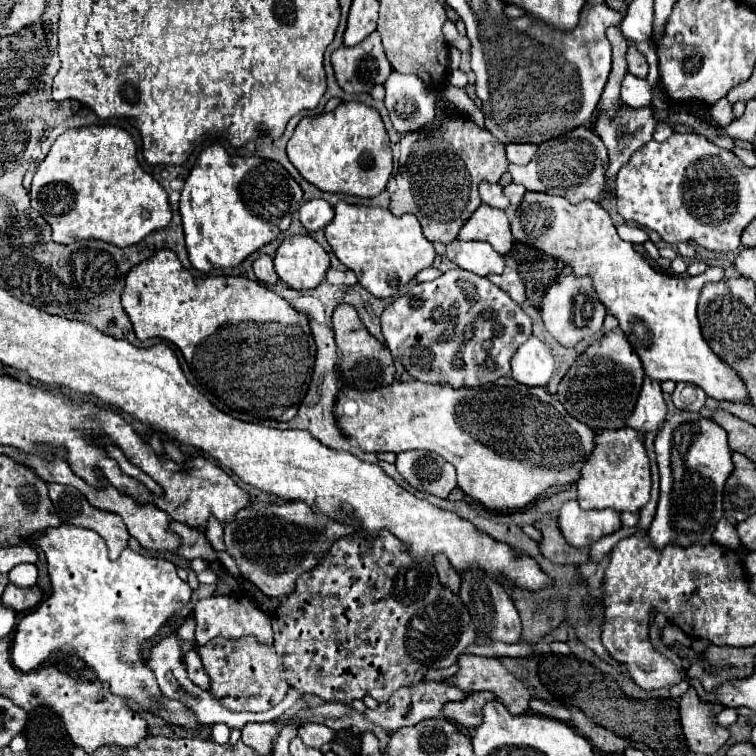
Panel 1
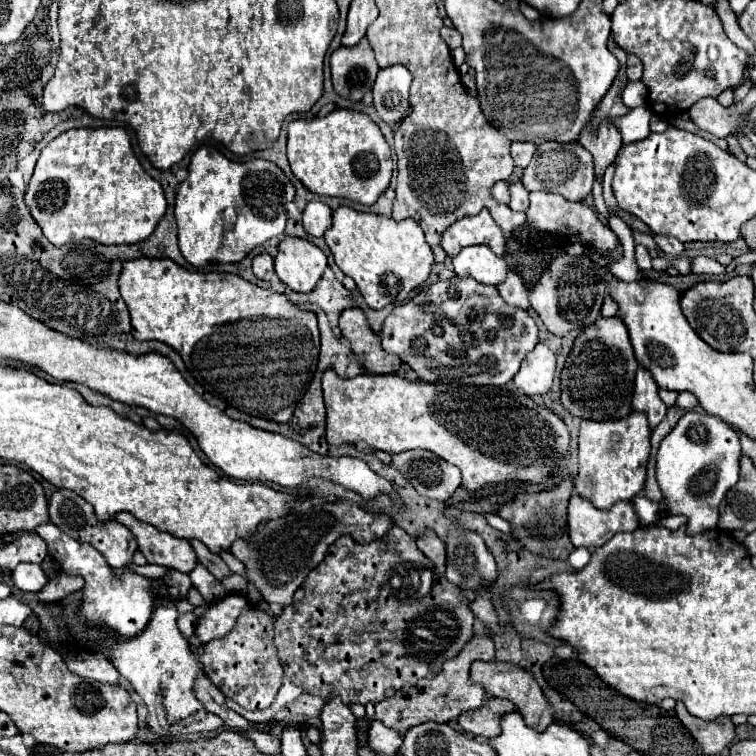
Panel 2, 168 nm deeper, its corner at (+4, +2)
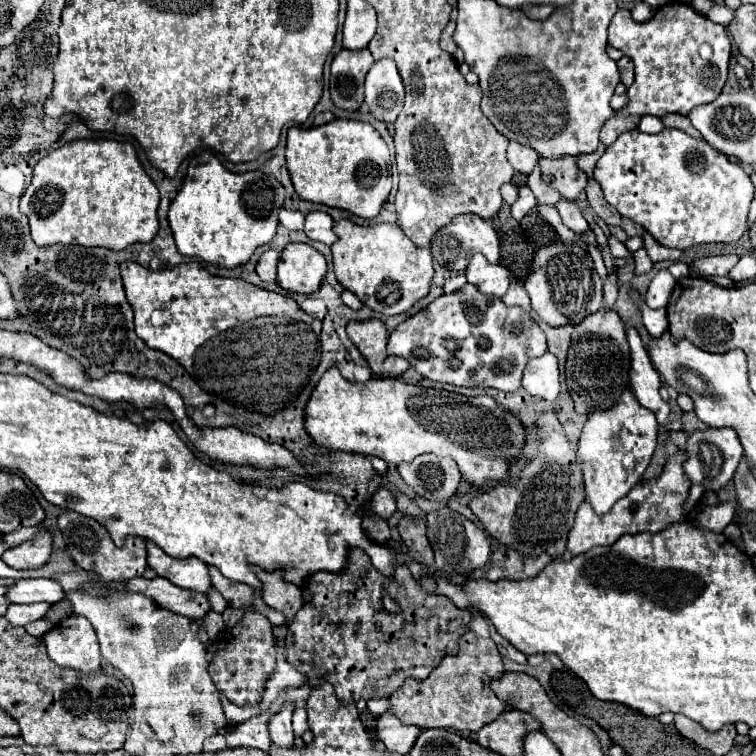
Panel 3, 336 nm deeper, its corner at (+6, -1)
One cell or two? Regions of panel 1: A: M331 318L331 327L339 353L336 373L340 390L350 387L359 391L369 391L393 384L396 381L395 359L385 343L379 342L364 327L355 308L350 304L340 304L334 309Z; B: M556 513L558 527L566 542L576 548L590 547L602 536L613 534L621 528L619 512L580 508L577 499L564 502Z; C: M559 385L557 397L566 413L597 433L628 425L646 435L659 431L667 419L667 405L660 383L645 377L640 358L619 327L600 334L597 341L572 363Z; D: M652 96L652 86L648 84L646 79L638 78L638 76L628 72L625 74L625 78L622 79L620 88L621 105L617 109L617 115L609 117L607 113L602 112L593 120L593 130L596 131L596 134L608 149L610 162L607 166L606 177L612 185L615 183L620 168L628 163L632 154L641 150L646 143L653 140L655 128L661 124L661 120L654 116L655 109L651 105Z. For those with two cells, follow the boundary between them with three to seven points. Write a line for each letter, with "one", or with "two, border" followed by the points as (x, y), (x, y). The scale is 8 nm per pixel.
A: one
B: one
C: two, border (645, 377), (642, 380), (633, 410), (626, 420), (627, 424)
D: two, border (621, 103), (625, 102), (631, 106), (650, 105)

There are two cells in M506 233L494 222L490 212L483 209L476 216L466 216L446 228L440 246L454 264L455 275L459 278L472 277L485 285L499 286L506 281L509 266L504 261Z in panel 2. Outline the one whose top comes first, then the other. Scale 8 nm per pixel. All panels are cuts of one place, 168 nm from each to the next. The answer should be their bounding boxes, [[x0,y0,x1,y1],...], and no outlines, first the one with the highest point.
[[440,209,506,258],[451,245,509,286]]

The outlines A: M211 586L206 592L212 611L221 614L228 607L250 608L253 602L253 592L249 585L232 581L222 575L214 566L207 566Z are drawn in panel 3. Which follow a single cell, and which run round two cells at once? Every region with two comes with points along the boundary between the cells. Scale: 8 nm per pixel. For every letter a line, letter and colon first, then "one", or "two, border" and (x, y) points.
A: two, border (211, 586), (219, 592), (229, 606)

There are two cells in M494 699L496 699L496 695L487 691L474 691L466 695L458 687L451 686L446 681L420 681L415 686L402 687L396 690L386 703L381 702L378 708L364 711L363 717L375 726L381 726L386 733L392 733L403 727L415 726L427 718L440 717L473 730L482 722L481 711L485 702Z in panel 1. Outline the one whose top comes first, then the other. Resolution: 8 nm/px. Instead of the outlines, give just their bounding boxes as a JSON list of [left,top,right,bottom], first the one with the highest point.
[[363,681,466,733],[442,691,496,730]]

